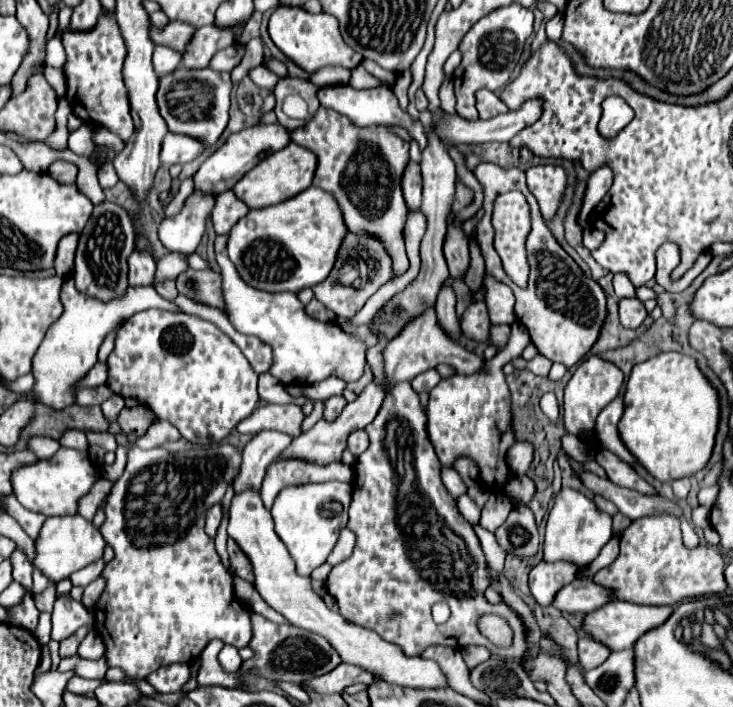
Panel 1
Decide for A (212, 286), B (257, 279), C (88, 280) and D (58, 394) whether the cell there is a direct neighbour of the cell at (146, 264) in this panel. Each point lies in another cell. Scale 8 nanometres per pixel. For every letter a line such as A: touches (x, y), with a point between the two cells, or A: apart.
A: apart
B: apart
C: touches (128, 268)
D: touches (140, 286)

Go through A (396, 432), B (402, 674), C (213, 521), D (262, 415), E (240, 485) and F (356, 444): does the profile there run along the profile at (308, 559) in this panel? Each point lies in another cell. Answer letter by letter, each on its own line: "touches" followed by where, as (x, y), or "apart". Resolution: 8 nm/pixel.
A: touches (350, 504)
B: touches (285, 546)
C: apart
D: apart
E: apart
F: apart

